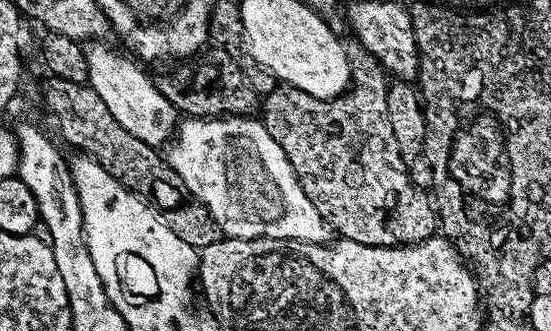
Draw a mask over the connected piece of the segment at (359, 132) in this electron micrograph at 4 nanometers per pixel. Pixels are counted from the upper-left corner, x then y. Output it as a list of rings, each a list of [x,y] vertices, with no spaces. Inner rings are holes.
[[[356,41],[351,42],[346,47],[346,55],[350,58],[351,82],[347,90],[337,95],[334,99],[321,99],[320,97],[312,97],[312,93],[304,93],[300,89],[289,85],[278,85],[274,92],[271,90],[261,100],[260,118],[262,124],[268,129],[268,133],[272,133],[276,145],[280,145],[280,149],[284,149],[284,153],[292,165],[292,169],[296,173],[296,177],[300,181],[308,201],[312,201],[312,205],[316,205],[320,217],[326,223],[326,226],[330,228],[331,232],[337,233],[343,239],[351,239],[357,243],[372,245],[373,247],[397,247],[407,243],[419,243],[431,238],[438,227],[436,208],[431,196],[410,179],[408,164],[402,160],[402,154],[396,145],[396,133],[392,133],[392,121],[388,113],[388,97],[386,96],[386,88],[388,86],[387,72],[383,71],[382,66],[376,61],[376,57],[372,57],[372,53],[368,53]]]

